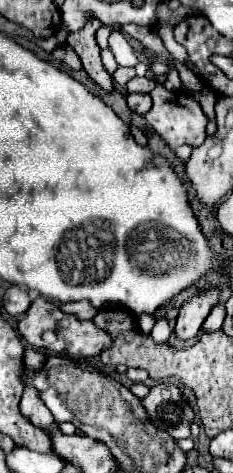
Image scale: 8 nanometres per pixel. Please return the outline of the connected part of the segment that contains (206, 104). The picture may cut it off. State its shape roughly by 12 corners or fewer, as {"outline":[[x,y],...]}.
{"outline":[[207,87],[190,95],[201,104],[209,120],[215,121],[216,94]]}

